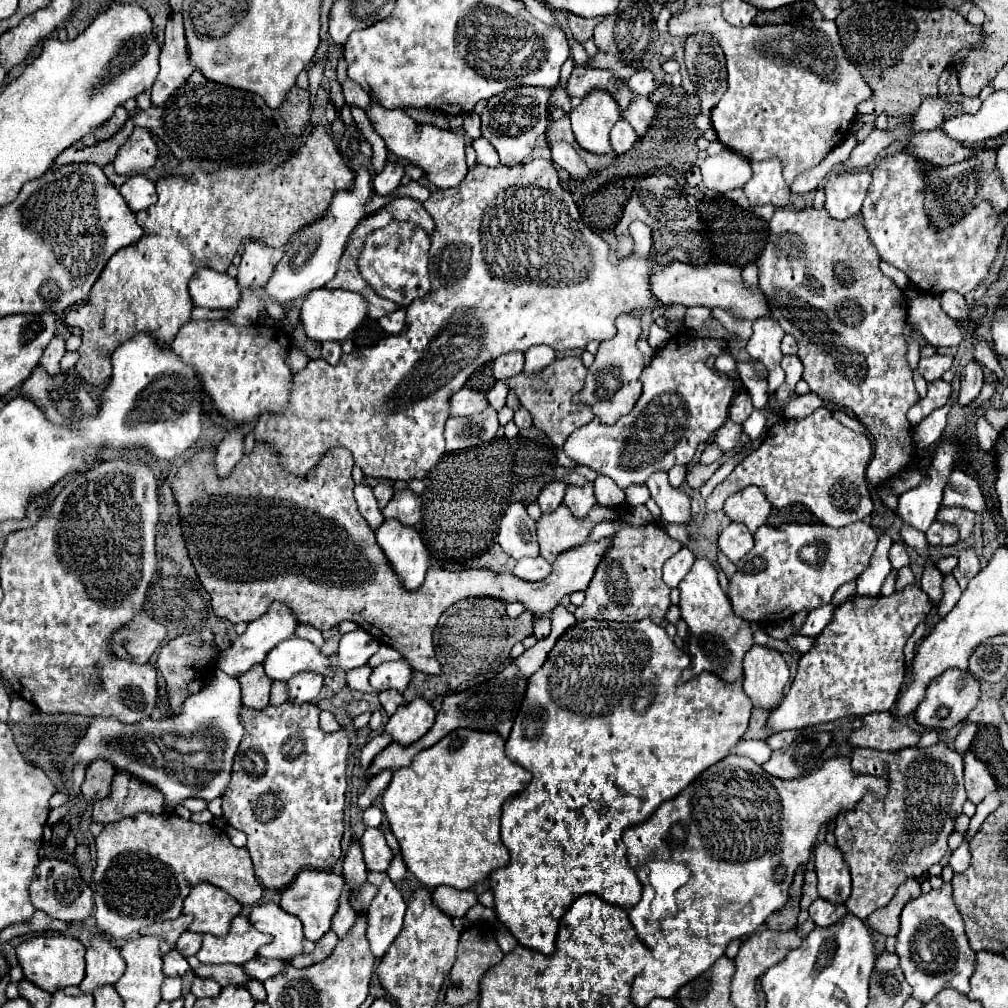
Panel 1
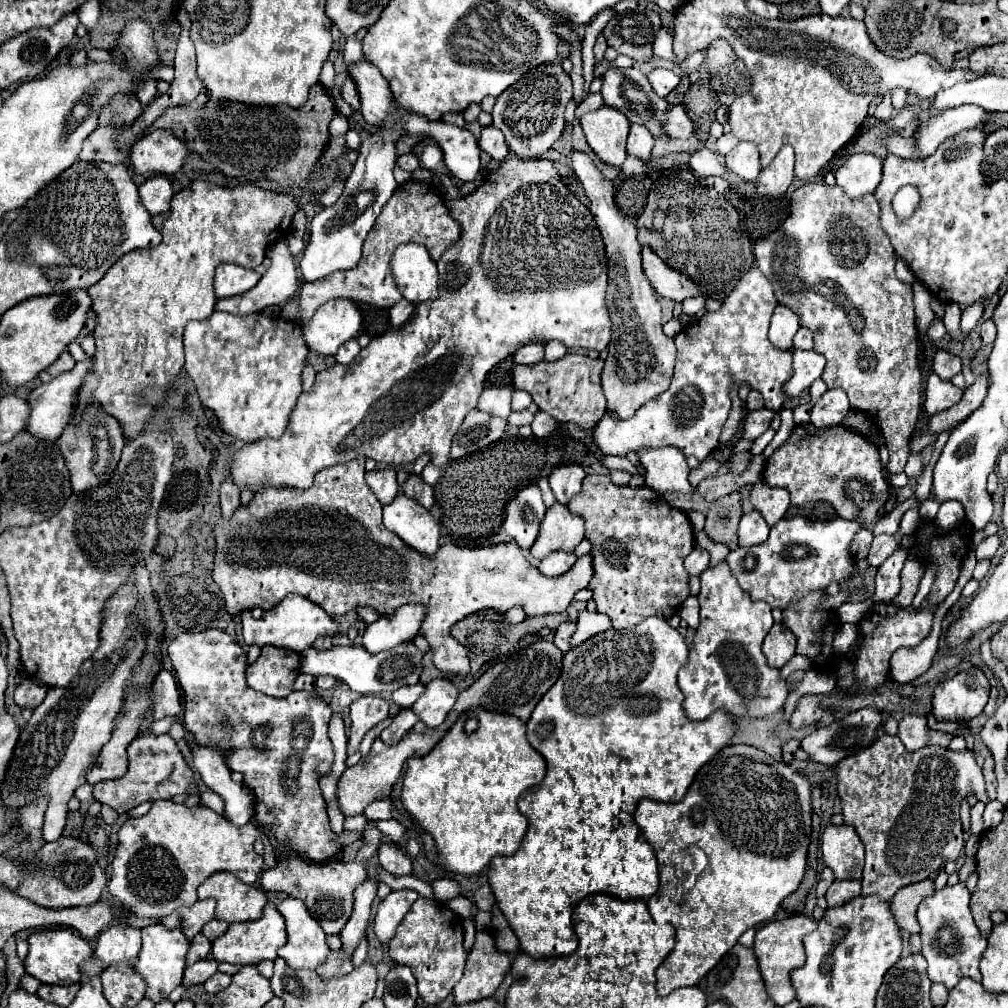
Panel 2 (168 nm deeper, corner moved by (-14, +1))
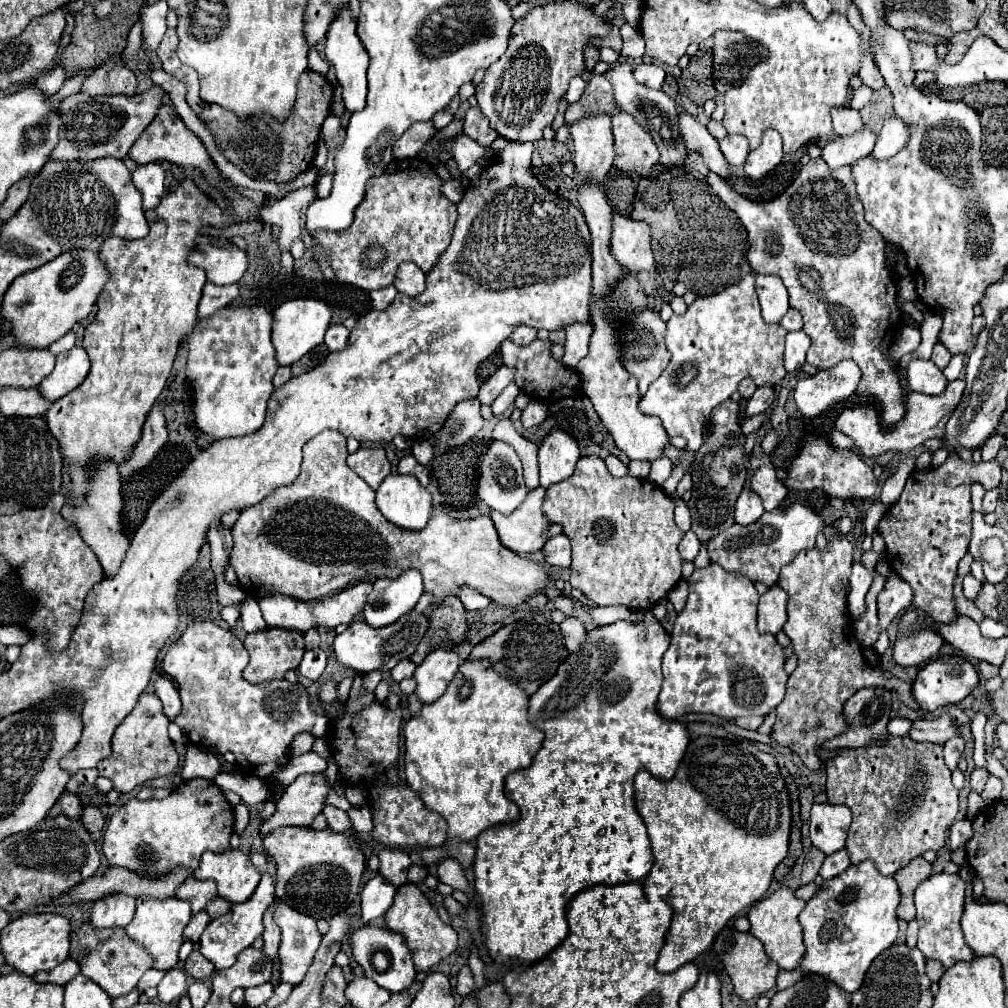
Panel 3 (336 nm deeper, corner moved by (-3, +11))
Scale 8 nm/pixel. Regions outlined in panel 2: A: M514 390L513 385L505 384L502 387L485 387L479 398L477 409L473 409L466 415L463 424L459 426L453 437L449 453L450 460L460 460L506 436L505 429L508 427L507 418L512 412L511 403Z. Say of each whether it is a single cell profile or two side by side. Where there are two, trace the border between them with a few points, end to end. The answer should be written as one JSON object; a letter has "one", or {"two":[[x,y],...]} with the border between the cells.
{"A":{"two":[[476,409],[491,414],[506,419]]}}

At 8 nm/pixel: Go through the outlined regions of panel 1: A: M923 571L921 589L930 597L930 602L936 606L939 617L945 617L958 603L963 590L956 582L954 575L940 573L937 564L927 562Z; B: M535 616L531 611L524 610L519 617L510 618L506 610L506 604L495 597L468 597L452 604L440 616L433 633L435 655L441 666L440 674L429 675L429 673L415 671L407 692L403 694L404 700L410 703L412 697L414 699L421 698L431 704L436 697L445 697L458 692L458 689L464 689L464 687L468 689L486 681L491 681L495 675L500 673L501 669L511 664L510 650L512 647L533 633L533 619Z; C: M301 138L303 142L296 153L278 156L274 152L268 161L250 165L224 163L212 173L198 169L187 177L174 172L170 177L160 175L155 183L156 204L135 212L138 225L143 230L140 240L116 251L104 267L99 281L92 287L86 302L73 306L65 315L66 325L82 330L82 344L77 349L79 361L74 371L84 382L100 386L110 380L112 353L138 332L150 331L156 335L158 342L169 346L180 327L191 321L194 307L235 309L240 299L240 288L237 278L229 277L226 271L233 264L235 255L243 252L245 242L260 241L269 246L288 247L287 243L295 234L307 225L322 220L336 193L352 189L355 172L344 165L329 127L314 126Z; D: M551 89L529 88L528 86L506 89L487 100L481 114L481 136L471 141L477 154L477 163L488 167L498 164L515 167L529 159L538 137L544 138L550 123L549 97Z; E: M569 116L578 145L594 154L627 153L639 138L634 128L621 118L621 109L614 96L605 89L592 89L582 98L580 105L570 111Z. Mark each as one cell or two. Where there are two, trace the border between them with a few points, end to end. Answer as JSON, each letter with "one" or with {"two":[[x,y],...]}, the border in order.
{"A":{"two":[[943,574],[940,585],[941,597],[934,605]]},"B":"one","C":{"two":[[225,272],[208,266],[202,266],[190,278],[188,281],[188,293],[195,306]]},"D":{"two":[[481,136],[493,146],[500,163]]},"E":{"two":[[621,118],[609,130],[608,140],[613,151]]}}

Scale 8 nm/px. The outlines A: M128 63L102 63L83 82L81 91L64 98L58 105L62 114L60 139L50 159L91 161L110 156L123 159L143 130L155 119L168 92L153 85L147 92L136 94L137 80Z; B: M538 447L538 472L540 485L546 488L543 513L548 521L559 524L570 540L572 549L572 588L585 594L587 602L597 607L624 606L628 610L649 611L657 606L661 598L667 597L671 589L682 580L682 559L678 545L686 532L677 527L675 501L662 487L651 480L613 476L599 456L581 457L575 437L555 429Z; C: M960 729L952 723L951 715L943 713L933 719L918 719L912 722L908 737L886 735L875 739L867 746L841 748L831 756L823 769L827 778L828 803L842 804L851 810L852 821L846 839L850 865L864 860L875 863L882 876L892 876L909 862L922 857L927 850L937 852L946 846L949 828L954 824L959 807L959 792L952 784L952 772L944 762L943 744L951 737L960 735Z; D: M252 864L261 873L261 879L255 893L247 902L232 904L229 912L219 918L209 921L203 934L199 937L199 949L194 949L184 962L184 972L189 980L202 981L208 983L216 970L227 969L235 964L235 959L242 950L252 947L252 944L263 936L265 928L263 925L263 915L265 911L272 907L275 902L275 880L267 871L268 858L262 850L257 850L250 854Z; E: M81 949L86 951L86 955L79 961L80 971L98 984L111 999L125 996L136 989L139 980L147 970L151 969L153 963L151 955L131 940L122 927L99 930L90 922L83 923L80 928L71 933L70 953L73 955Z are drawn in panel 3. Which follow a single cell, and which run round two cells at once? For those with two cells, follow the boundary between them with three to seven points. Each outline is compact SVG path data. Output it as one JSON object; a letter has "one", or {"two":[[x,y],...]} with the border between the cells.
{"A":{"two":[[81,91],[93,96],[135,94]]},"B":{"two":[[580,456],[570,475],[546,488]]},"C":{"two":[[907,737],[914,741],[931,741],[941,745]]},"D":{"two":[[198,949],[208,960],[216,969]]},"E":"one"}

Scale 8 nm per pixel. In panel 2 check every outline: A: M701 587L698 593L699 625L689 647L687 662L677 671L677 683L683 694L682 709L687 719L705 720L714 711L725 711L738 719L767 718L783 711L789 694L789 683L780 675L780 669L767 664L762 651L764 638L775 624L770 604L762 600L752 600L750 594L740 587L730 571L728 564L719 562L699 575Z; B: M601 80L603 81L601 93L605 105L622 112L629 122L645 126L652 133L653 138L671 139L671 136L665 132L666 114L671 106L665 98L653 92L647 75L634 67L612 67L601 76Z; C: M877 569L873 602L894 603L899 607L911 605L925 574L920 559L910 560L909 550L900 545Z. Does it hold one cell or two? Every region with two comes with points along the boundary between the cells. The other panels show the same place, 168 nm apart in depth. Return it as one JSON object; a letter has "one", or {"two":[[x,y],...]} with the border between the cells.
{"A":"one","B":"one","C":{"two":[[908,556],[900,570],[900,588],[891,602]]}}

